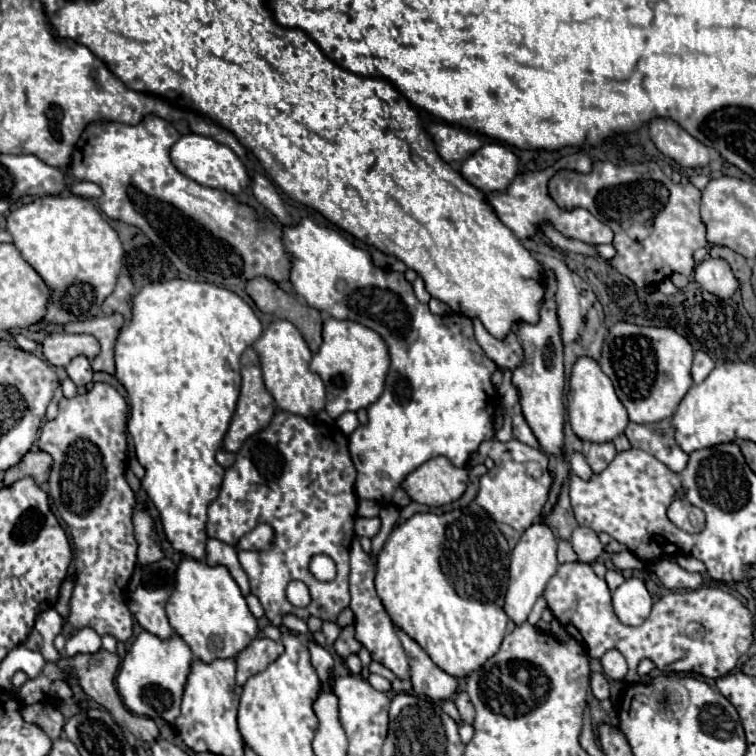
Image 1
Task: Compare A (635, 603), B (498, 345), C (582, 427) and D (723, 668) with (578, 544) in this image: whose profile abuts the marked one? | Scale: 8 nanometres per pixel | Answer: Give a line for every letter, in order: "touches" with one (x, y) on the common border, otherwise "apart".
A: apart
B: apart
C: apart
D: touches (584, 562)

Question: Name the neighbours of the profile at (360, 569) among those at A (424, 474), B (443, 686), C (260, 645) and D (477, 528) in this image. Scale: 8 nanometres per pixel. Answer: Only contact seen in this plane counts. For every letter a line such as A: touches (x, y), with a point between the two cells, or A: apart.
A: apart
B: touches (403, 649)
C: apart
D: touches (380, 598)

